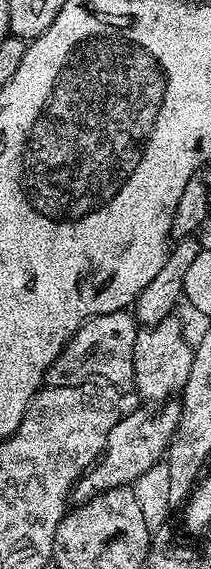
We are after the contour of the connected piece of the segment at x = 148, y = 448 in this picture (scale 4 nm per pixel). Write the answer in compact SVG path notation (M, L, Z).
M168 400L158 408L143 408L135 410L132 414L124 413L117 424L113 424L113 432L109 432L109 440L103 449L103 456L79 479L75 484L73 498L76 503L82 504L104 490L112 490L118 486L130 487L138 483L143 474L152 473L155 466L160 465L161 459L166 455L175 435L179 423L180 403Z

